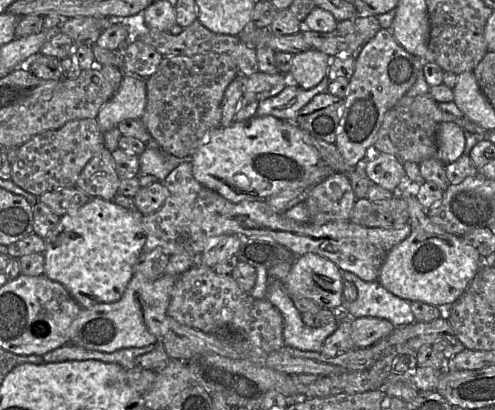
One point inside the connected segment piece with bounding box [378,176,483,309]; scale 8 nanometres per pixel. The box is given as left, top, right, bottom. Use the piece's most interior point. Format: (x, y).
(433, 266)

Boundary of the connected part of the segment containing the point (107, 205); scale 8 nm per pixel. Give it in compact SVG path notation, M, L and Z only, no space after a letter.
M91 198L77 211L60 217L56 228L44 238L44 275L61 283L82 308L118 301L144 251L146 235L140 216L112 200Z

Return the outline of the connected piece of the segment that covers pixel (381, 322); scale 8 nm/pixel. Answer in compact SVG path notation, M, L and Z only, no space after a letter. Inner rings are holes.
M378 317L351 319L351 337L355 348L372 346L390 334L393 329L390 321Z

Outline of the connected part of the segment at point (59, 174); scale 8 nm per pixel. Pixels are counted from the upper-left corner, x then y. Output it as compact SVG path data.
M96 119L69 121L59 129L33 136L17 149L8 149L6 160L12 166L10 180L37 197L46 192L75 187L85 165L102 148L103 133Z

